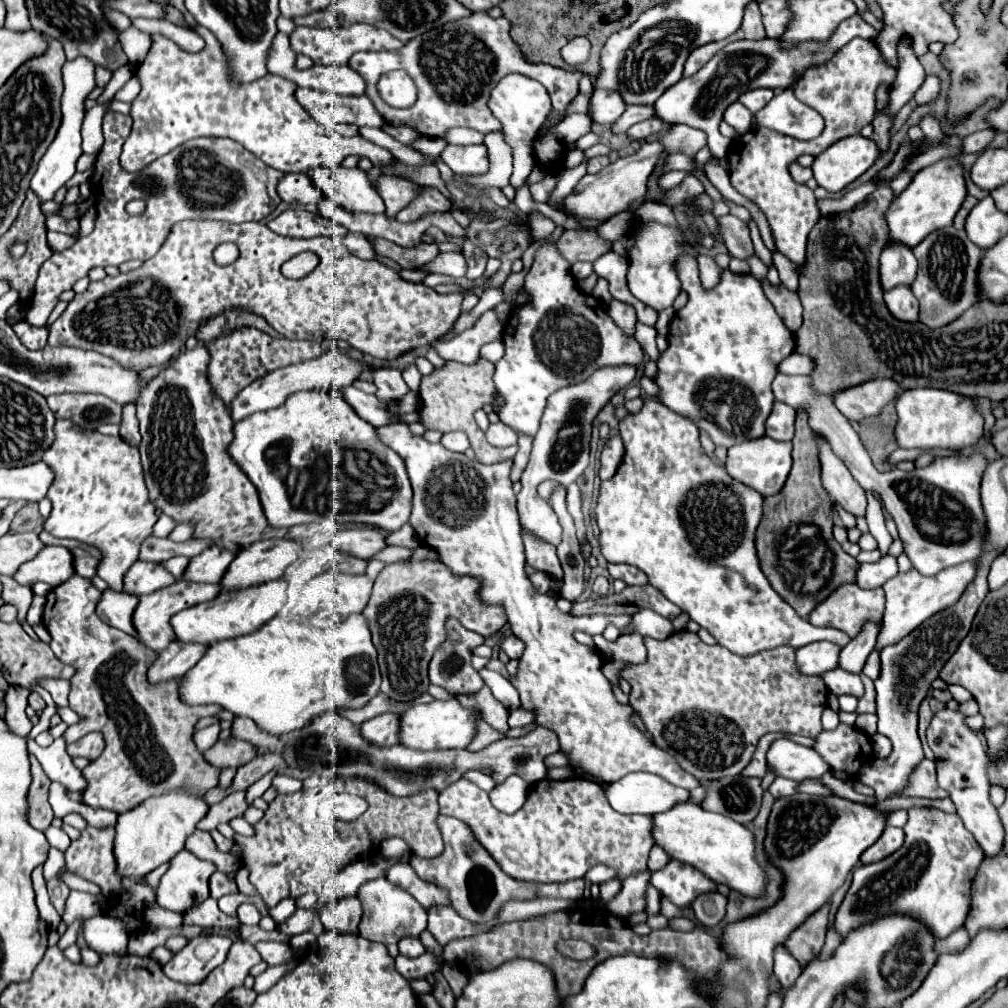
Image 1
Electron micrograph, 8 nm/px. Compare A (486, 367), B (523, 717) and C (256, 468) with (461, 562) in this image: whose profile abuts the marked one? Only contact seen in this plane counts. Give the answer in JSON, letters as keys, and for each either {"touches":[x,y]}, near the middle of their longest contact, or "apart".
{"A":{"touches":[492,463]},"B":{"touches":[531,708]},"C":{"touches":[405,469]}}

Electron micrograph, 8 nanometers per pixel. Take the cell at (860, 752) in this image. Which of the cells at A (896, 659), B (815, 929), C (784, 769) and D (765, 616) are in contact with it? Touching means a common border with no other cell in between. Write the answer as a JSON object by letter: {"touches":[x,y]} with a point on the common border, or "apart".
{"A":{"touches":[861,767]},"B":"apart","C":{"touches":[822,757]},"D":"apart"}

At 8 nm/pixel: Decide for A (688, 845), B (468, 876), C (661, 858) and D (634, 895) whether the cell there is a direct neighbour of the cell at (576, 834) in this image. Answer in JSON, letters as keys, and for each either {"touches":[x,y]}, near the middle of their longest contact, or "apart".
{"A":{"touches":[652,829]},"B":{"touches":[486,849]},"C":{"touches":[648,855]},"D":{"touches":[634,873]}}

